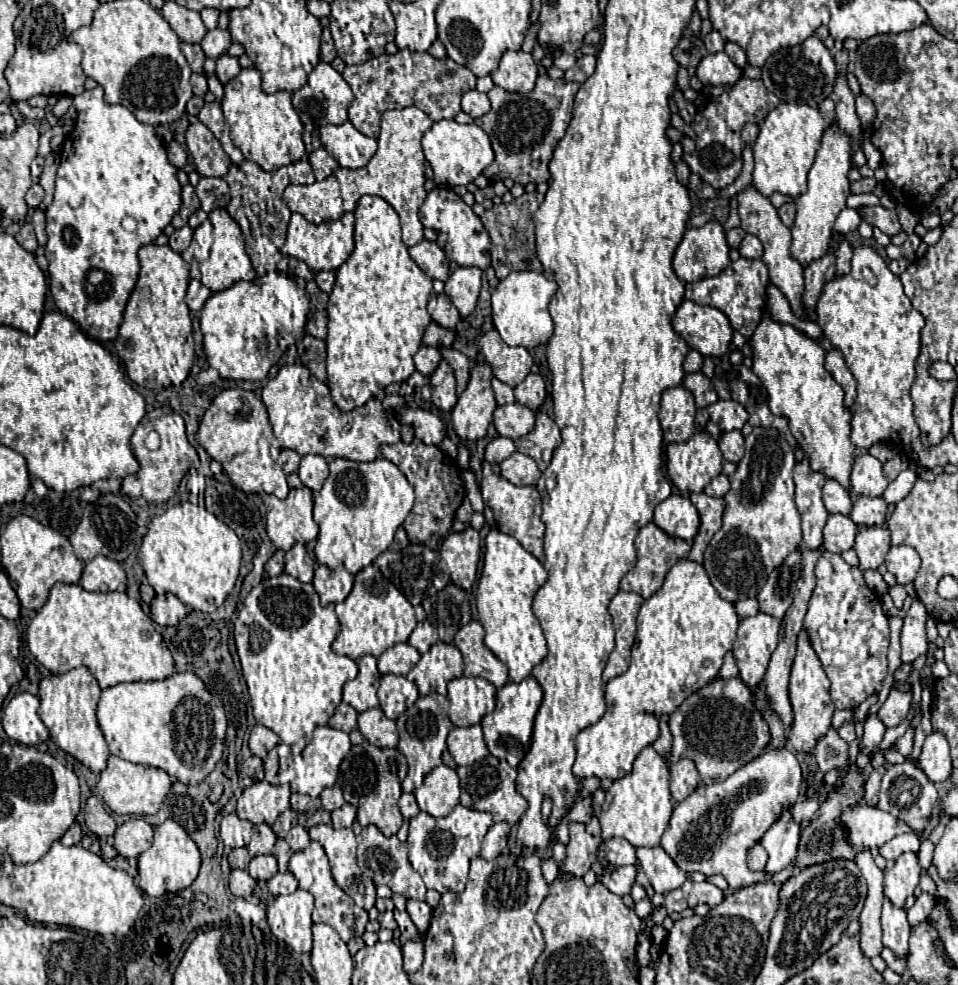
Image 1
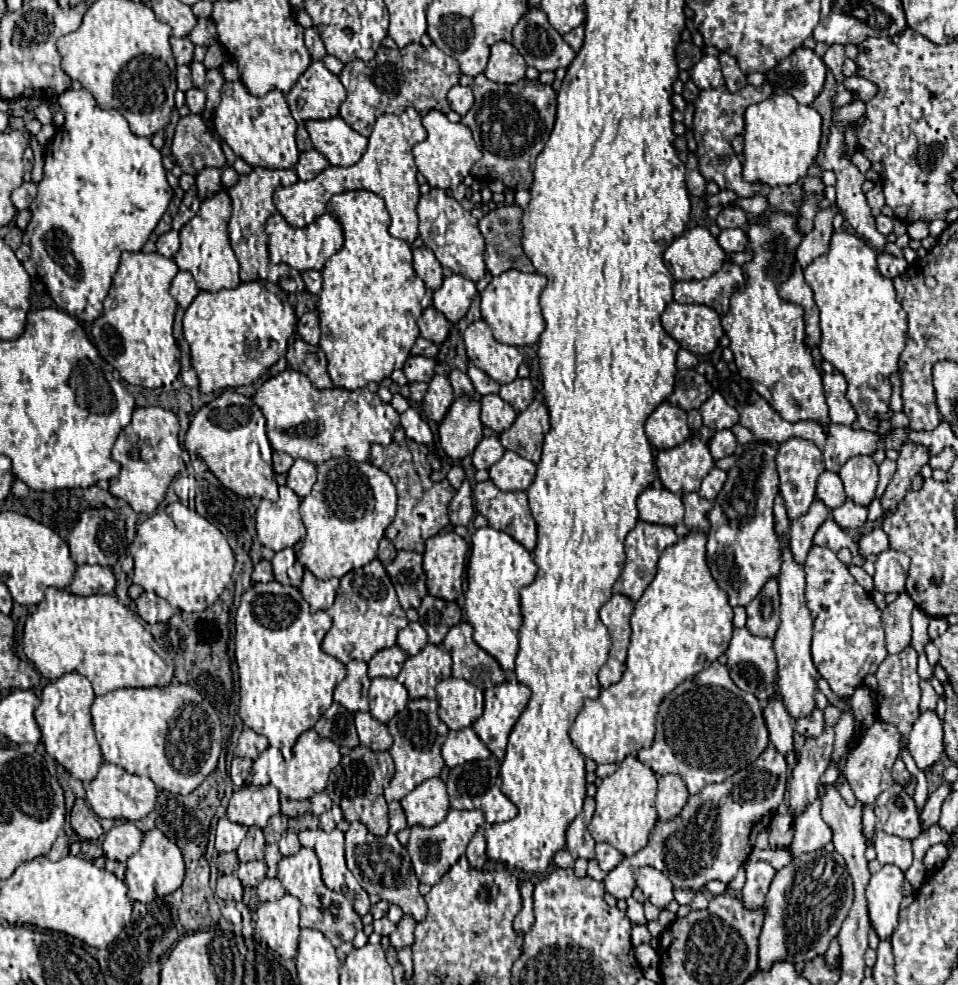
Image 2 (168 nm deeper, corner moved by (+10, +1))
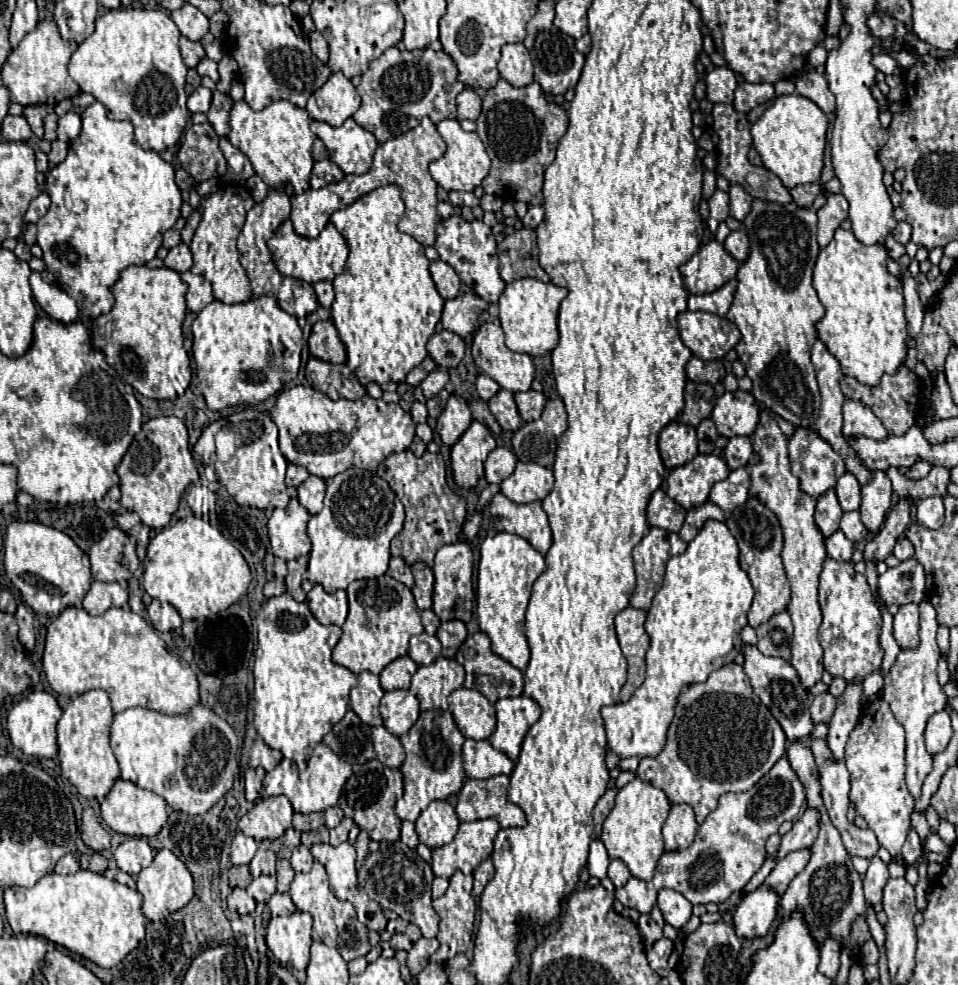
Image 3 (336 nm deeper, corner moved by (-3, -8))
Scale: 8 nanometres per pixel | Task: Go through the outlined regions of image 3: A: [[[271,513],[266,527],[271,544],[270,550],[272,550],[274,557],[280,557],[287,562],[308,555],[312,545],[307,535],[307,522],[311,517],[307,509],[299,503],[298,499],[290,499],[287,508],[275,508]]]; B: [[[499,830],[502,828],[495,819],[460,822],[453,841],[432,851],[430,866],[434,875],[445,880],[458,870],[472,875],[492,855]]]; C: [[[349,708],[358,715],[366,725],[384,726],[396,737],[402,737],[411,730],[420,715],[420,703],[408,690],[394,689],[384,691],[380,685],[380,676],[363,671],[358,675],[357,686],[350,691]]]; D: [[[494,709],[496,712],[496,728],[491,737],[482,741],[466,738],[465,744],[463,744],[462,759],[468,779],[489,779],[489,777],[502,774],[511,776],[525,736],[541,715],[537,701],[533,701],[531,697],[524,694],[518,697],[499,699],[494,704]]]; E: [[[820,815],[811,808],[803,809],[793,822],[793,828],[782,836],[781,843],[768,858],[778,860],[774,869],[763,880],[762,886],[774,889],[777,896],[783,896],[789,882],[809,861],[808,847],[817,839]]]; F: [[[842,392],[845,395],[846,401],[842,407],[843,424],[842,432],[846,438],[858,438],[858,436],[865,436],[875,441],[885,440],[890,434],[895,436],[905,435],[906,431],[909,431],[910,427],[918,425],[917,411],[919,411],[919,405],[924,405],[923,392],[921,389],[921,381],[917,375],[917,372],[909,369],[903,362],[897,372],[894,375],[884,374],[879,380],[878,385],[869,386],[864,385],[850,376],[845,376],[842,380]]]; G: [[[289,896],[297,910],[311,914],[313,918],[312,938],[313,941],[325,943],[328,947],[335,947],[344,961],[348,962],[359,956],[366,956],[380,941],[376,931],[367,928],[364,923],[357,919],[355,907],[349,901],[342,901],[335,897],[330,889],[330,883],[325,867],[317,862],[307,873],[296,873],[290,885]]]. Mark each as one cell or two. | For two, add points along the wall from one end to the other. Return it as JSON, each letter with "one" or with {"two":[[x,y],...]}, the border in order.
{"A":"one","B":"one","C":{"two":[[386,692],[379,702],[379,713],[383,725]]},"D":{"two":[[488,739],[495,748],[504,752],[514,762]]},"E":{"two":[[807,848],[789,852],[778,860]]},"F":{"two":[[846,399],[853,398],[864,404],[890,433]]},"G":"one"}

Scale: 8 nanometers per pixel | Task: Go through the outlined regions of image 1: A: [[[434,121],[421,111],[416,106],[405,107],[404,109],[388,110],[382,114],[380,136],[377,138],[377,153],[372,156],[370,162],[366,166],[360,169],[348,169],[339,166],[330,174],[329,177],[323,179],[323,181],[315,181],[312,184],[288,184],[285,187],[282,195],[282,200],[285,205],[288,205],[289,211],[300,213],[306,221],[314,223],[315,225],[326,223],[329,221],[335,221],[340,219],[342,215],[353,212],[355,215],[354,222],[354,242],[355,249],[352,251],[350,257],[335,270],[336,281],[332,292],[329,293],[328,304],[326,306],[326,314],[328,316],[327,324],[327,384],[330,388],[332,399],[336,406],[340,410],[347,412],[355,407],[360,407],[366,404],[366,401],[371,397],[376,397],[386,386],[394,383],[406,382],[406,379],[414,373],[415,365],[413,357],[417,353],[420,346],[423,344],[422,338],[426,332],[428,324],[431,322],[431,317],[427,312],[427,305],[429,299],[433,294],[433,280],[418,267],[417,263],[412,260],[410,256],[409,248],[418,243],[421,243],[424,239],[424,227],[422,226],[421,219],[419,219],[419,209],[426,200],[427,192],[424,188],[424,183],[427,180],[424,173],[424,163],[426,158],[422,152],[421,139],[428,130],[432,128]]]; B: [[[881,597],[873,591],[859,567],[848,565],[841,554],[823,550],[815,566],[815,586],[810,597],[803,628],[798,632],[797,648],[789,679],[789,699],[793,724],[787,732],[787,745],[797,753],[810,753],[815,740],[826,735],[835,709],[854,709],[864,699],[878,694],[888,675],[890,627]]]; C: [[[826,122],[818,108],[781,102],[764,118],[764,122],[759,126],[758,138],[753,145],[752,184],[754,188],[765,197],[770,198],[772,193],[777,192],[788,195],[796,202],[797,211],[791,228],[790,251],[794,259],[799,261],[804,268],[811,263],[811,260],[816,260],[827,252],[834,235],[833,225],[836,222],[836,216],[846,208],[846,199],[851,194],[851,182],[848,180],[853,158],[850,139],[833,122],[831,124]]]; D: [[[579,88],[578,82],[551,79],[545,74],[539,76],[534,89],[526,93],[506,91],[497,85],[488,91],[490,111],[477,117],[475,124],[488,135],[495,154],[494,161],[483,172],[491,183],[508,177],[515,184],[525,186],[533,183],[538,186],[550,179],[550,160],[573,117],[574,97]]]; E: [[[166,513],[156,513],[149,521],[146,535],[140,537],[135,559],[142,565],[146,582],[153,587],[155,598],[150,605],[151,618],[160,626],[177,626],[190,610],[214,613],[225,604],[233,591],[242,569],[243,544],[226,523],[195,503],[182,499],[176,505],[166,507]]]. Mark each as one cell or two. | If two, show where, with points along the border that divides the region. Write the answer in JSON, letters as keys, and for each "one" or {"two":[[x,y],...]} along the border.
{"A":{"two":[[353,212],[355,203],[364,194],[381,196],[397,212],[401,241],[408,248]]},"B":{"two":[[803,628],[807,631],[812,648],[830,682],[830,700],[835,708]]},"C":{"two":[[829,124],[821,136],[813,163],[807,171],[806,189],[795,200]]},"D":"one","E":{"two":[[156,597],[166,593],[174,594],[190,609]]}}

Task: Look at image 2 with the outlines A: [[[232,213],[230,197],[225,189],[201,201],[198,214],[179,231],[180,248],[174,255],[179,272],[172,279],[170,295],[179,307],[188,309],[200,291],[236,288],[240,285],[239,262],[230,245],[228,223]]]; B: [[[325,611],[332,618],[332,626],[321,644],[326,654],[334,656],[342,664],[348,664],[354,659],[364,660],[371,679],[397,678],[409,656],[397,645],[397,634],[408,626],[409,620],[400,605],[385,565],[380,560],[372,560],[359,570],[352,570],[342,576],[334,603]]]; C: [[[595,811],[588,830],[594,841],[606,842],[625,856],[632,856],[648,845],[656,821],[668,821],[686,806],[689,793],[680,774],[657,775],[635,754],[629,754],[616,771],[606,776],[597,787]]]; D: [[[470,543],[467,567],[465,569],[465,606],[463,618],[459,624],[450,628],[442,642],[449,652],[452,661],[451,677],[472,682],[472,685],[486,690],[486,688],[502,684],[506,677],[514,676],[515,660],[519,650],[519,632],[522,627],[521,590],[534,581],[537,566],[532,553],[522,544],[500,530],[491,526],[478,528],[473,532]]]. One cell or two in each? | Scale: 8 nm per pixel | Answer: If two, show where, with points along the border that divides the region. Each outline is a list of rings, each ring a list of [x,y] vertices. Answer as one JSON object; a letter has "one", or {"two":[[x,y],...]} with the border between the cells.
{"A":{"two":[[179,271],[187,271],[201,290]]},"B":{"two":[[396,645],[380,649],[367,663]]},"C":{"two":[[657,775],[654,804],[659,818]]},"D":{"two":[[463,619],[471,626],[472,638],[496,660],[507,676]]}}

